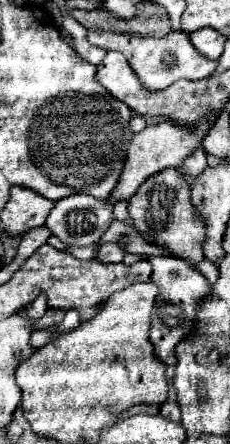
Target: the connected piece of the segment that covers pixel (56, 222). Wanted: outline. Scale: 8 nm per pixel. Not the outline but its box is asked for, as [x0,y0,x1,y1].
[46,193,112,247]

